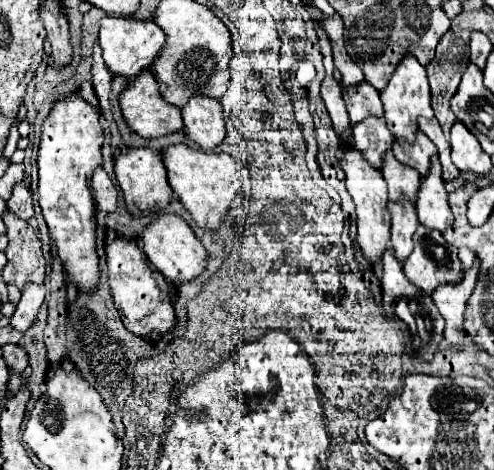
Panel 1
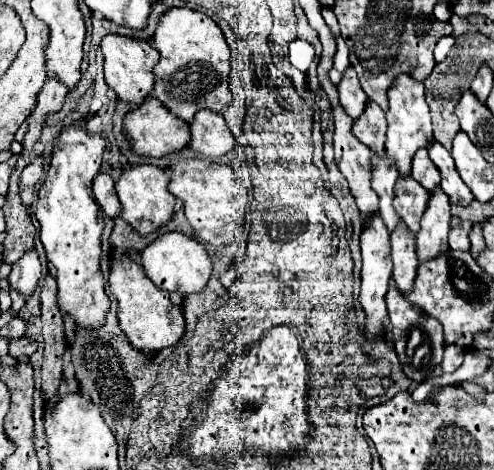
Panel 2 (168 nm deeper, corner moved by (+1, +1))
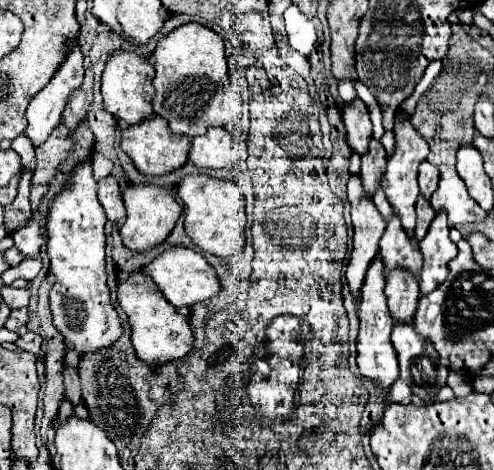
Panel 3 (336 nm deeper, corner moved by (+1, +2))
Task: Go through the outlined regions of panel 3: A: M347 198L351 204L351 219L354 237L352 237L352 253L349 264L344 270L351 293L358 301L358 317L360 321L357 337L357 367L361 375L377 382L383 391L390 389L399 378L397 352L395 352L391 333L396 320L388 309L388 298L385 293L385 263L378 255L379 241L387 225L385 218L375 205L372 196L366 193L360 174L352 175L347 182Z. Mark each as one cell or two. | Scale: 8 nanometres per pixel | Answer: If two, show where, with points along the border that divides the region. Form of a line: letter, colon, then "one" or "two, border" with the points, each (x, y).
A: two, border (377, 253), (365, 271), (359, 300)

